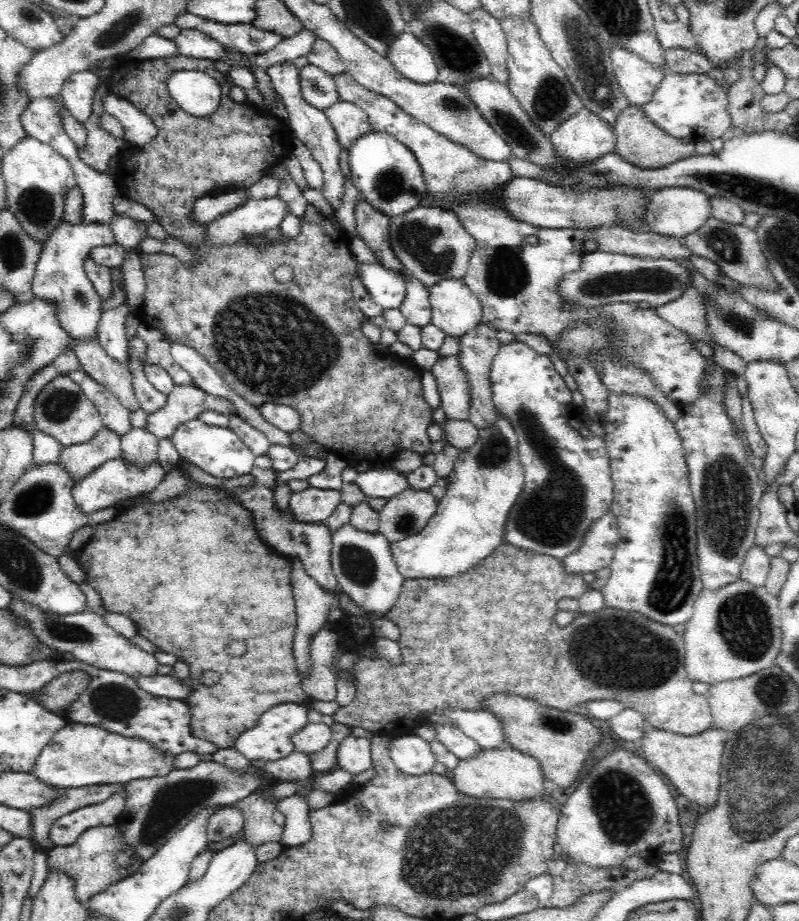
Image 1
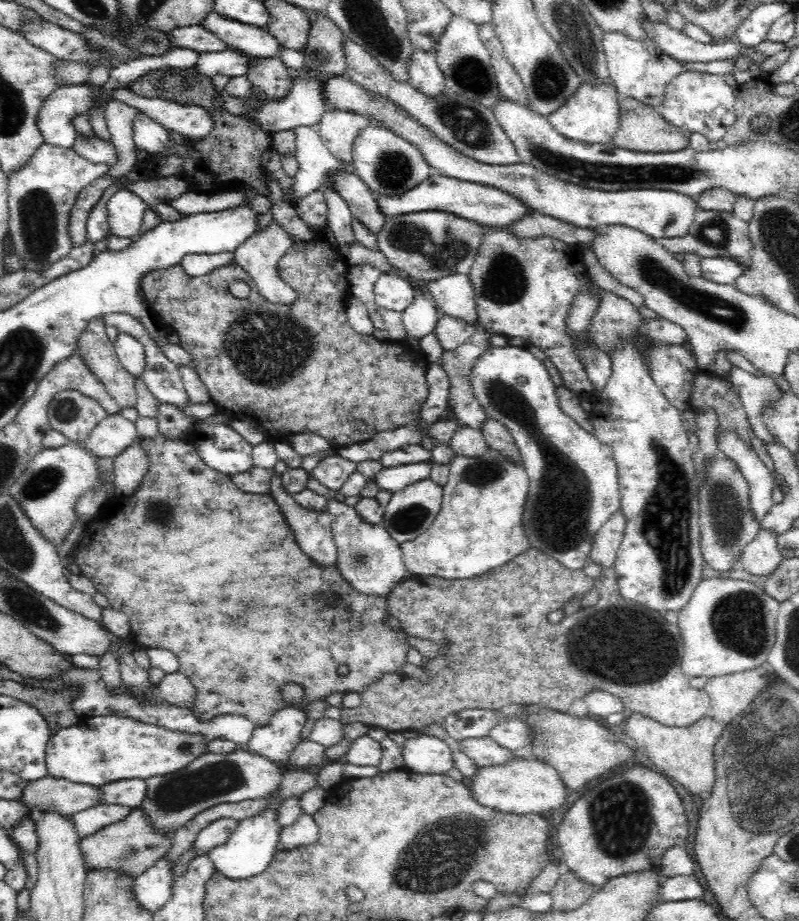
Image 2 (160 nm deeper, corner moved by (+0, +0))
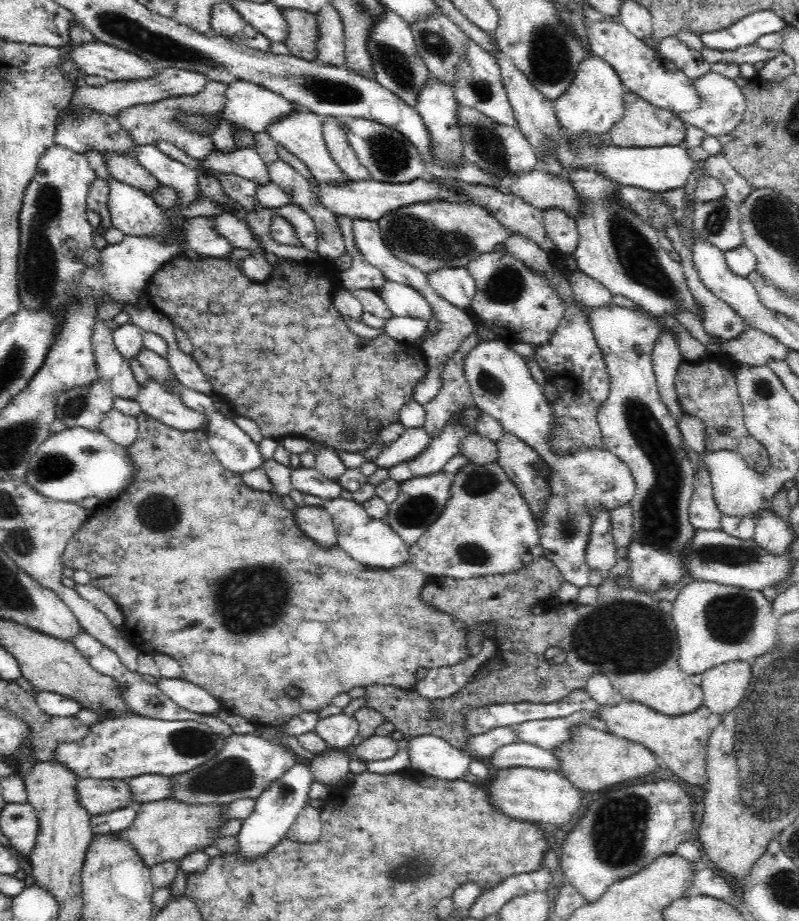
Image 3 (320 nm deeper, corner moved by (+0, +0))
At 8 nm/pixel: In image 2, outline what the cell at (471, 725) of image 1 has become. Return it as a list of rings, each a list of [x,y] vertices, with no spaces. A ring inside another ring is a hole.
[[[506,719],[490,730],[489,737],[508,750],[530,748],[533,730],[523,719]]]

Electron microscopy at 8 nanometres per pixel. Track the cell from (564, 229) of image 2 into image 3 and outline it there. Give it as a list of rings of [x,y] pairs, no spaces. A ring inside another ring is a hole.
[[[441,198],[400,206],[398,210],[390,210],[376,221],[388,250],[396,258],[425,273],[438,268],[465,267],[478,254],[498,249],[500,242],[511,234],[481,206]]]

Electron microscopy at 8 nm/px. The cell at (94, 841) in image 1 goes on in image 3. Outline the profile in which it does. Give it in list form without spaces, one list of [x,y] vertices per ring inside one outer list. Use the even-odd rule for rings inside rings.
[[[174,799],[144,802],[134,822],[118,835],[136,849],[148,868],[164,861],[178,861],[188,853],[214,844],[216,833],[230,820],[225,817],[228,805],[219,802],[186,804]]]

